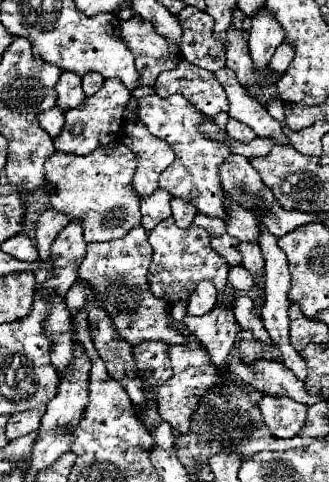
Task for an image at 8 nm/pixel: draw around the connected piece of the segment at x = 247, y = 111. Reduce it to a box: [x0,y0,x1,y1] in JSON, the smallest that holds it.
[215,67,289,143]

